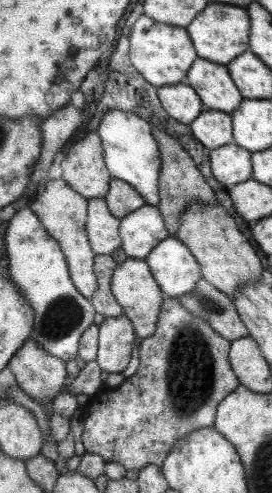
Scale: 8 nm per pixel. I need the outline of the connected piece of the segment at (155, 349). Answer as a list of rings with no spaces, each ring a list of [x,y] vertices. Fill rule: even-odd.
[[[165,296],[156,332],[139,340],[140,365],[117,389],[102,387],[100,393],[90,397],[83,408],[82,441],[87,453],[98,454],[108,462],[117,462],[126,470],[137,472],[146,465],[156,465],[163,471],[164,460],[175,448],[176,442],[201,428],[216,424],[220,402],[240,385],[232,369],[229,339],[223,338],[203,318],[193,316],[176,298]]]

